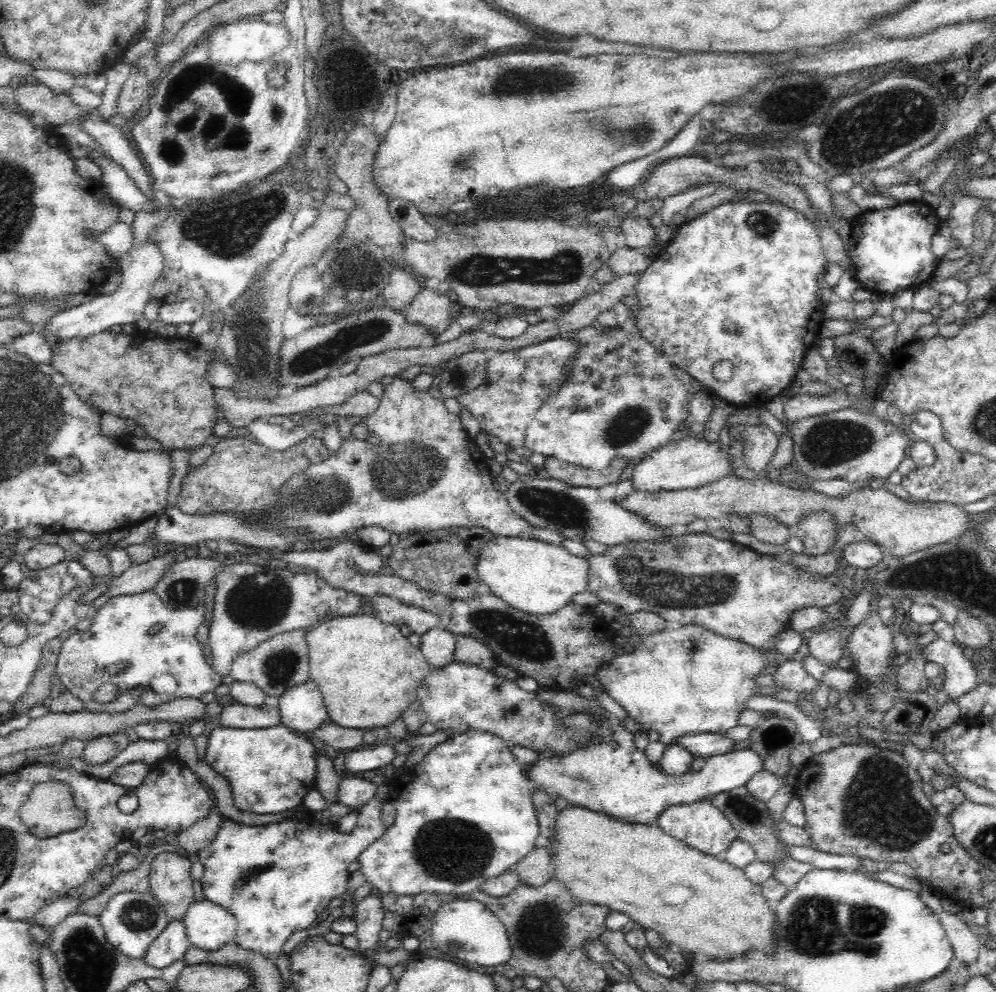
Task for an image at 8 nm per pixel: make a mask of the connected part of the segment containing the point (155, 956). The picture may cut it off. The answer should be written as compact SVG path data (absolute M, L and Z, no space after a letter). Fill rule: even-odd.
M172 920L153 940L144 954L144 961L154 968L166 968L173 962L182 960L185 952L192 946L186 936L182 920Z

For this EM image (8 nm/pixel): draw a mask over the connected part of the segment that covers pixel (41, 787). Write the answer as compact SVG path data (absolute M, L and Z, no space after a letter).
M48 781L35 784L28 800L19 808L19 818L35 837L46 838L80 828L85 824L86 813L73 803L72 793L67 784Z

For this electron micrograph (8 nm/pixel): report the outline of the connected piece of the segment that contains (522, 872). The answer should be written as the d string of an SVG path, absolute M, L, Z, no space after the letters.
M534 848L513 871L520 878L520 882L532 887L546 884L552 876L552 861L548 848Z

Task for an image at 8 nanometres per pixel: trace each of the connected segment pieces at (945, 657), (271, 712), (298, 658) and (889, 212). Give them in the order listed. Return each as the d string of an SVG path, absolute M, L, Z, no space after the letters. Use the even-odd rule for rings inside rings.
M938 639L924 647L927 662L934 662L944 668L943 689L951 700L977 687L976 669L971 660L959 648L959 645Z
M233 702L222 710L219 718L221 727L242 730L266 729L281 724L279 706L265 703L252 708Z
M308 629L294 630L278 634L256 648L238 656L231 665L231 675L235 681L245 682L261 688L266 696L280 698L288 688L302 684L309 679L309 649L306 634Z
M902 202L895 207L869 210L849 220L851 228L850 269L863 289L884 295L900 288L914 289L932 279L938 258L931 252L931 241L939 233L942 220L936 209L924 202Z

